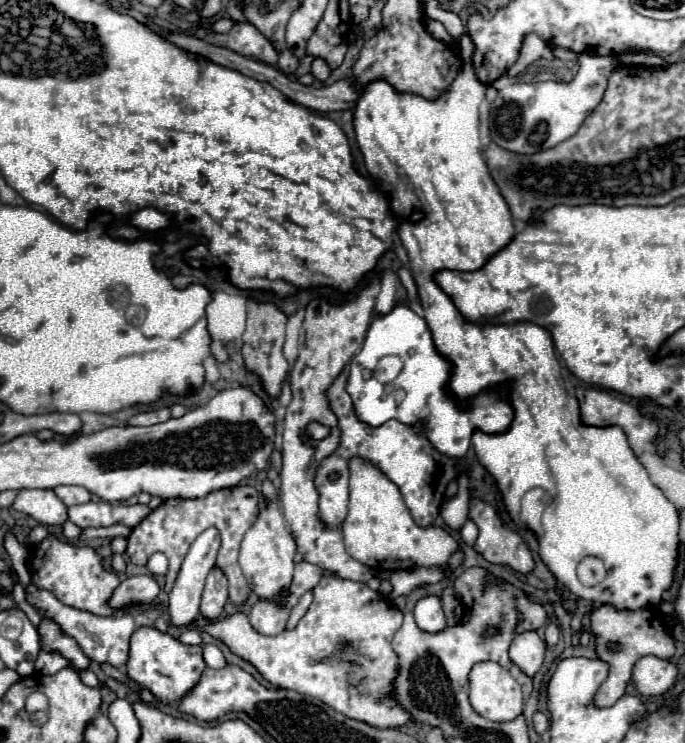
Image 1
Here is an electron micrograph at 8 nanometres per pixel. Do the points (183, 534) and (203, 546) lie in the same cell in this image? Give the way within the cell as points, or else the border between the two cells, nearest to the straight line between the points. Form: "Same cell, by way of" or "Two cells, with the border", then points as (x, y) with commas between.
Two cells, with the border (171, 591), (191, 544), (197, 539), (199, 534), (202, 534), (210, 527), (217, 528), (221, 535), (221, 547), (219, 548), (216, 565)

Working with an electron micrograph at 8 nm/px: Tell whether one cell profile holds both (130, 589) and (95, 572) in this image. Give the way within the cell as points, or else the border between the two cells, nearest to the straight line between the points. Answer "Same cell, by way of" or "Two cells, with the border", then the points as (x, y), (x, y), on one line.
Two cells, with the border (123, 576), (121, 585), (116, 589), (116, 592), (113, 592), (109, 604), (112, 604), (115, 608), (122, 608), (136, 603), (145, 605), (155, 602)

